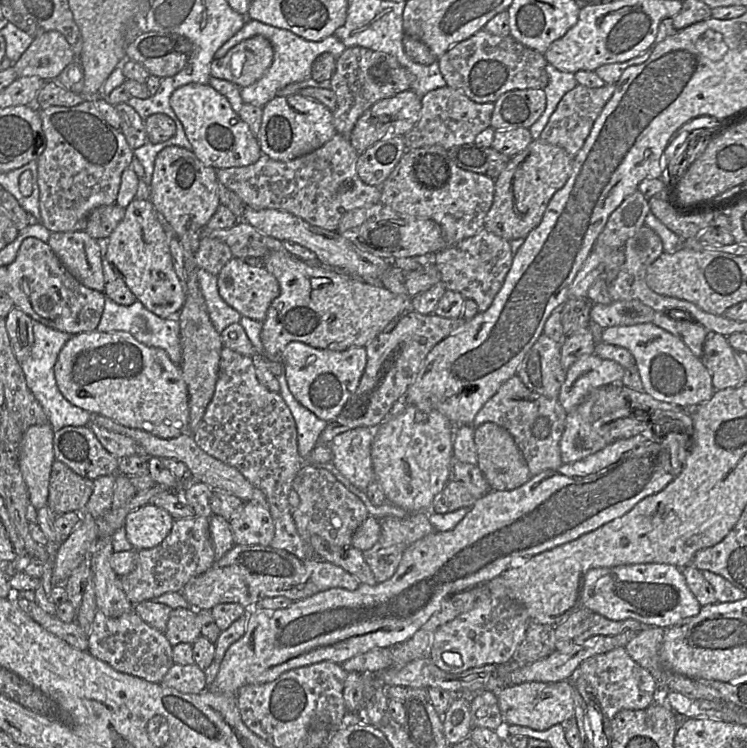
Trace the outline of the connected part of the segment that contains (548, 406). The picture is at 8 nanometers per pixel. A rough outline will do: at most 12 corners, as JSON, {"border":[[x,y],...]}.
{"border":[[508,379],[476,414],[514,438],[530,473],[563,465],[567,411]]}

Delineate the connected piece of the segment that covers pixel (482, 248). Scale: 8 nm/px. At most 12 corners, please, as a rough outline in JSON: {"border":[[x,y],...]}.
{"border":[[483,228],[431,257],[447,290],[486,311],[510,241]]}

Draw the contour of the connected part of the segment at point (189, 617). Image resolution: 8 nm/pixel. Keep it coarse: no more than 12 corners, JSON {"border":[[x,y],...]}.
{"border":[[197,610],[171,611],[164,635],[172,646],[201,636]]}

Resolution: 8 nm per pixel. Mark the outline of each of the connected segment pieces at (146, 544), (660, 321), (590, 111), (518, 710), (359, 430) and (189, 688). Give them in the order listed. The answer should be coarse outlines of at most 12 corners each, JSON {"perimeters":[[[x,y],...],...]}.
{"perimeters":[[[149,503],[127,515],[133,550],[151,549],[174,521]],[[655,312],[652,323],[699,359],[709,331],[695,321]],[[578,84],[562,97],[540,138],[574,157],[615,84]],[[571,681],[497,692],[506,725],[544,731],[574,716]],[[378,425],[331,442],[334,465],[363,492],[376,480],[371,446]],[[174,663],[160,684],[185,694],[207,689],[196,664]]]}

